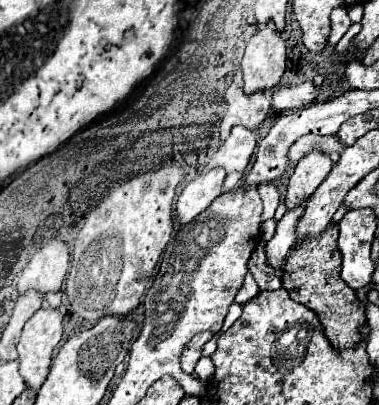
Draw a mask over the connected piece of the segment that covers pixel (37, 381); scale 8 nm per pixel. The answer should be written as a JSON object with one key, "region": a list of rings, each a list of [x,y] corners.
{"region":[[[41,307],[23,327],[23,335],[17,343],[17,351],[19,351],[19,373],[25,379],[25,383],[31,389],[39,389],[43,385],[43,381],[47,379],[49,367],[51,367],[51,359],[53,359],[53,349],[59,345],[63,337],[63,315],[59,309],[53,307]]]}

